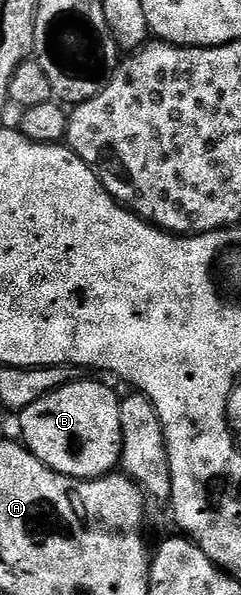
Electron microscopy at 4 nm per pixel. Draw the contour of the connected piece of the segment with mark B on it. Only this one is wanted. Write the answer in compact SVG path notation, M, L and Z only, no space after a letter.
M81 378L47 392L20 413L20 432L25 448L50 470L79 480L109 475L120 463L122 422L118 422L120 396L96 380Z

